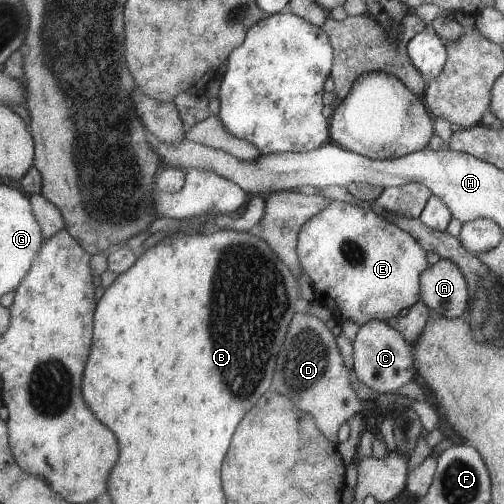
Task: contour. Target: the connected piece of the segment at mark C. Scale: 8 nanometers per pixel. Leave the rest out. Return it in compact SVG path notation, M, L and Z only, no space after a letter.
M374 319L361 325L353 343L354 372L357 379L378 394L398 393L417 375L411 344L386 321Z

